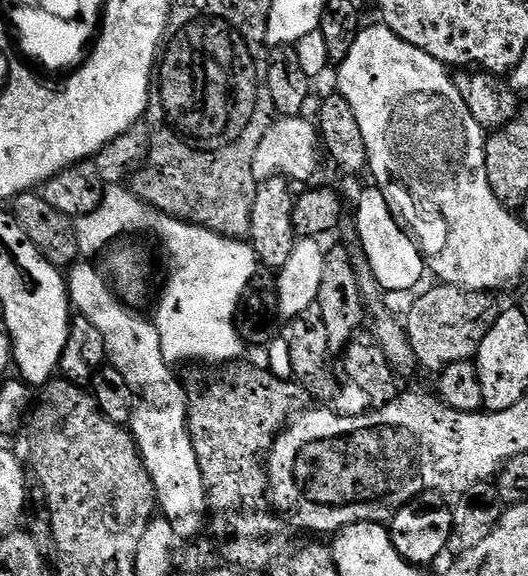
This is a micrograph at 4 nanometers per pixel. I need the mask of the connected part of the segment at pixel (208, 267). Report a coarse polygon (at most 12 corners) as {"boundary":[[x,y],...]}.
{"boundary":[[106,186],[97,247],[154,231],[173,272],[153,322],[169,364],[242,356],[252,243]]}

